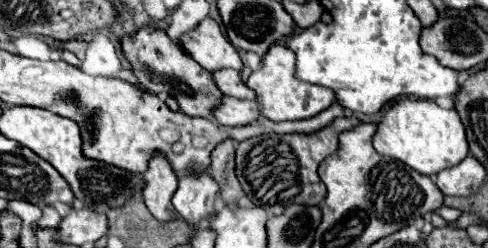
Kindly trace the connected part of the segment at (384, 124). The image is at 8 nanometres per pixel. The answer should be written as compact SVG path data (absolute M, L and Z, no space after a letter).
M400 99L380 119L374 135L374 149L380 155L394 157L422 175L436 175L442 169L458 165L468 155L464 125L454 109L442 109L430 99Z

